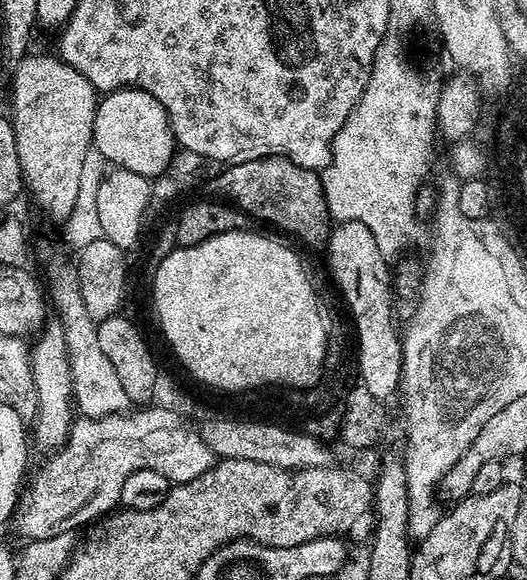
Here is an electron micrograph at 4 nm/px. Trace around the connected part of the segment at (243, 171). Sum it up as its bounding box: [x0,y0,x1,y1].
[201,156,333,249]

